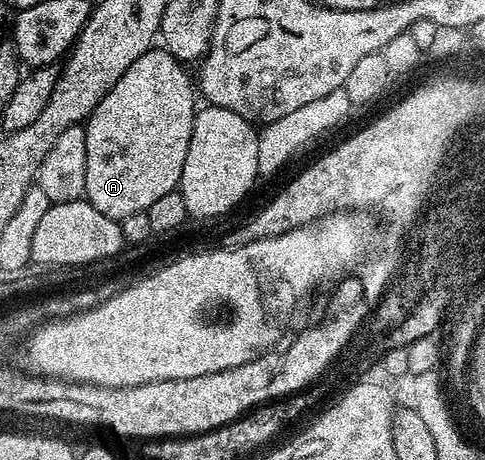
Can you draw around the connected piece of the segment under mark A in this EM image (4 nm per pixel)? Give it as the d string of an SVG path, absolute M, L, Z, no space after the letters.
M152 49L141 53L141 57L137 57L137 61L133 61L133 65L129 65L129 69L125 69L125 73L121 73L121 81L117 81L117 85L113 85L113 89L109 89L109 93L105 93L105 97L97 105L97 109L93 109L93 113L85 120L85 130L87 132L87 160L85 161L85 199L91 203L101 213L105 213L105 217L122 221L125 217L129 217L138 211L146 211L149 205L153 205L153 201L157 201L157 197L165 197L165 193L176 190L179 186L179 178L183 172L185 165L185 153L189 153L189 141L193 133L193 125L195 124L195 112L197 110L197 91L193 86L193 79L187 76L188 68L180 63L178 59L165 49Z

